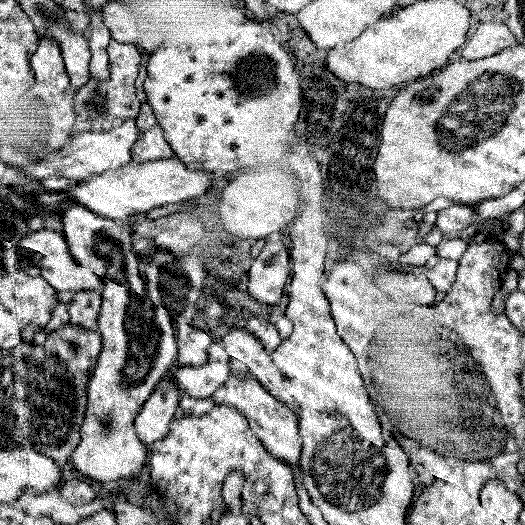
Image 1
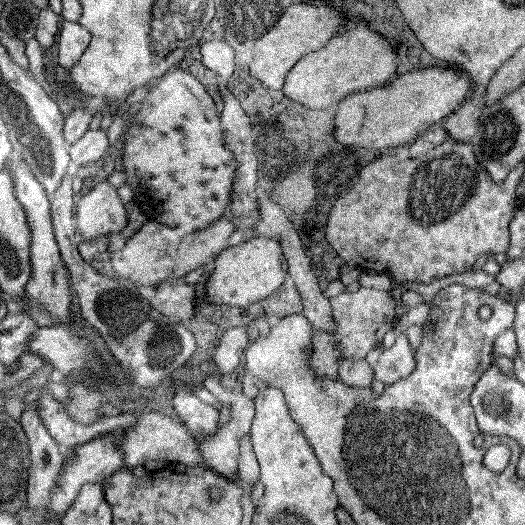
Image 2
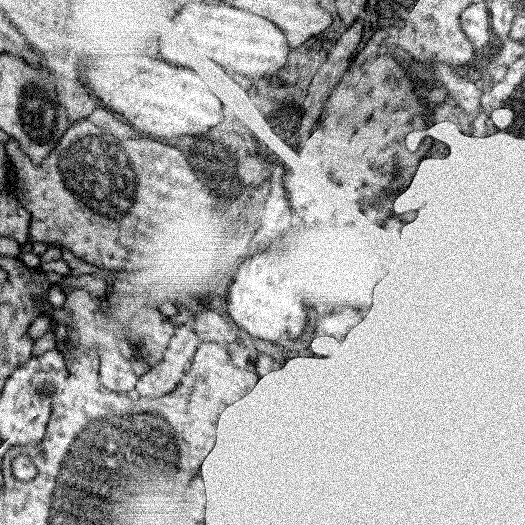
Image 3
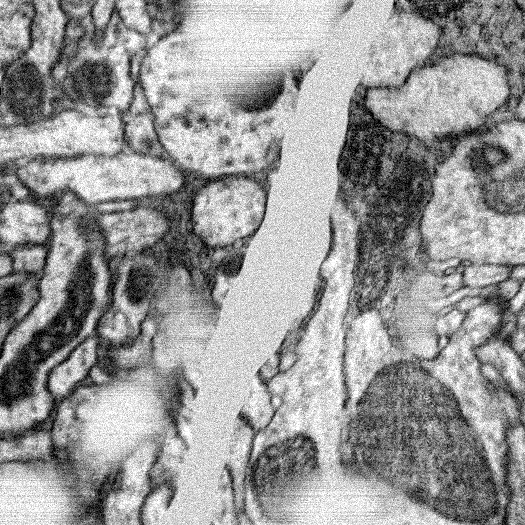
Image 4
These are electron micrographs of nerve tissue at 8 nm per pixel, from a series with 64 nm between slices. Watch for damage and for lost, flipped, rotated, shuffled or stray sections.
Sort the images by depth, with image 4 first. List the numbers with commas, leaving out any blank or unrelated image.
4, 1, 3, 2

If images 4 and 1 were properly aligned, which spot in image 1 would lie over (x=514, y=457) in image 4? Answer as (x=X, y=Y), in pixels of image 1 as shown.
(x=515, y=389)

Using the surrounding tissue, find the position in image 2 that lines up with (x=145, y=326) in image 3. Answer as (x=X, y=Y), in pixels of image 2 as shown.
(x=368, y=309)

